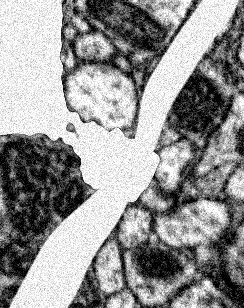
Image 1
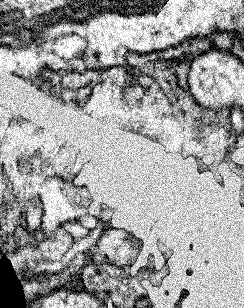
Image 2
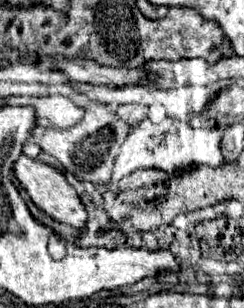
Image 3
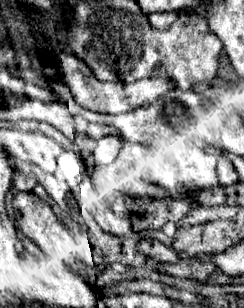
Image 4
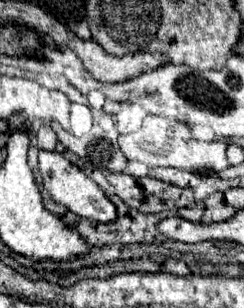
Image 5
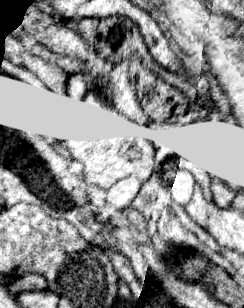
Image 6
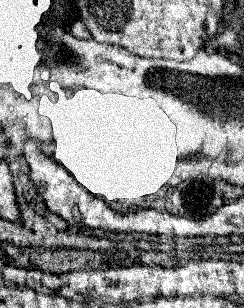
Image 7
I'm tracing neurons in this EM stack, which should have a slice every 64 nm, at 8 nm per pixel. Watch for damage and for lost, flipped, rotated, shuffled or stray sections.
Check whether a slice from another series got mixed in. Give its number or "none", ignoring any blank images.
1

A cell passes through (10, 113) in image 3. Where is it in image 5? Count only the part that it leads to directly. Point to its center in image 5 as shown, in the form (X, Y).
(15, 204)

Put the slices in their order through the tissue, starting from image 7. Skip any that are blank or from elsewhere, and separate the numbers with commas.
7, 6, 5, 4, 3, 2

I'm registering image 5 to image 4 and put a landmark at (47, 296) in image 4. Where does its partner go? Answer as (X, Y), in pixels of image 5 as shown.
(57, 259)

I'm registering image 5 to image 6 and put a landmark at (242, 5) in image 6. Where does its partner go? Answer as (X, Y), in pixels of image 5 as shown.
(92, 288)

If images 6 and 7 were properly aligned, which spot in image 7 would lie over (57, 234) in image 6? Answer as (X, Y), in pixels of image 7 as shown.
(148, 41)

